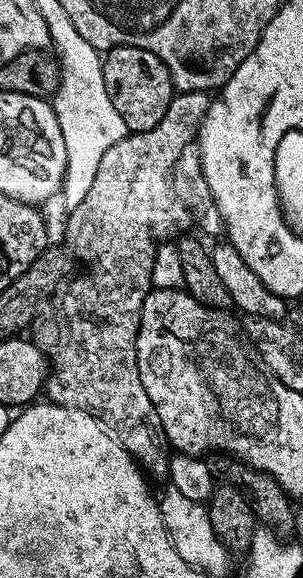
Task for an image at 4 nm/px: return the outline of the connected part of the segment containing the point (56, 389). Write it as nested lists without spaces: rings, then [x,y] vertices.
[[[176,93],[158,127],[150,127],[150,131],[141,133],[129,133],[114,143],[106,155],[102,155],[102,163],[98,163],[98,175],[86,199],[82,199],[82,203],[67,214],[68,230],[64,233],[73,258],[77,262],[85,261],[88,270],[81,277],[73,276],[58,295],[53,296],[33,317],[30,326],[31,340],[43,351],[51,369],[46,382],[47,400],[51,404],[65,405],[71,409],[81,404],[83,408],[92,409],[92,413],[100,413],[100,417],[104,417],[104,421],[108,421],[108,425],[112,425],[112,429],[124,437],[124,448],[128,445],[144,445],[144,437],[156,437],[156,433],[164,433],[162,419],[158,419],[154,403],[150,403],[150,395],[146,395],[146,387],[142,387],[136,340],[142,303],[152,289],[152,264],[158,246],[169,239],[179,238],[194,225],[192,210],[180,202],[171,175],[178,163],[178,155],[182,155],[182,147],[197,140],[209,104],[208,93]]]

